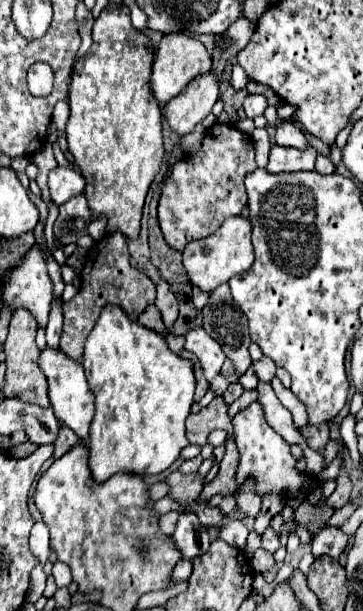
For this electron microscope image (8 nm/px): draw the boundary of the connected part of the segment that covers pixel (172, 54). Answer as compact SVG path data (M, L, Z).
M164 34L152 64L150 92L158 100L158 104L166 104L174 96L178 96L196 76L208 74L210 66L212 66L212 58L198 38L188 34Z

